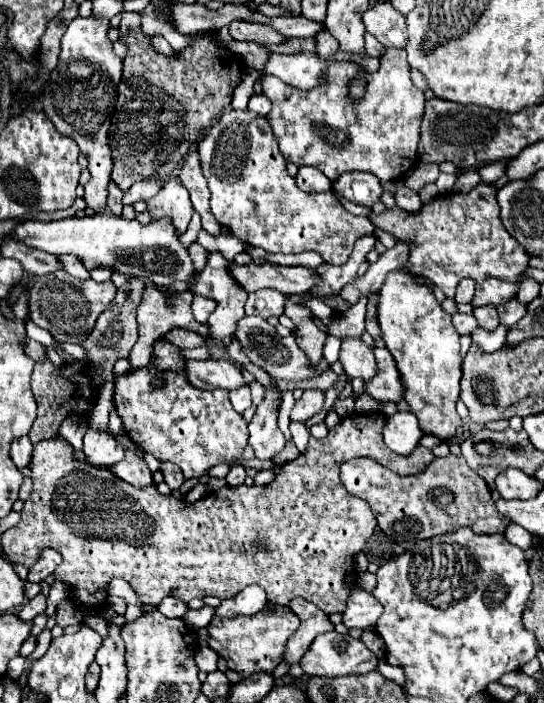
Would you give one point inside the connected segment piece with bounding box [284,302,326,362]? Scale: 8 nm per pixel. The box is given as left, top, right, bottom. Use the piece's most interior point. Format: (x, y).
(310, 338)

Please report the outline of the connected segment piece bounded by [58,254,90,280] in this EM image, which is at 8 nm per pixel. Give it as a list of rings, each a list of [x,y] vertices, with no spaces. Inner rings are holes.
[[[65,254],[58,257],[61,269],[73,277],[86,280],[90,278],[89,272],[84,268],[80,260],[72,254]]]

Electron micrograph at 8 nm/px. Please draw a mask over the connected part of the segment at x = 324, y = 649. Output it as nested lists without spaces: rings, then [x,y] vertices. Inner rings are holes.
[[[324,632],[314,638],[308,652],[302,656],[300,666],[306,676],[344,676],[344,674],[368,674],[378,668],[378,656],[366,648],[362,640],[354,640],[348,634]]]

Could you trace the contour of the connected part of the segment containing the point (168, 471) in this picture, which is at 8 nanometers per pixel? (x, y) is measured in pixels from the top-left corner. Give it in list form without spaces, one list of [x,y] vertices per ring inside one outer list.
[[[164,462],[162,464],[162,474],[164,474],[164,480],[166,484],[170,486],[170,490],[178,490],[182,484],[184,484],[184,476],[182,476],[182,470],[170,462]]]

